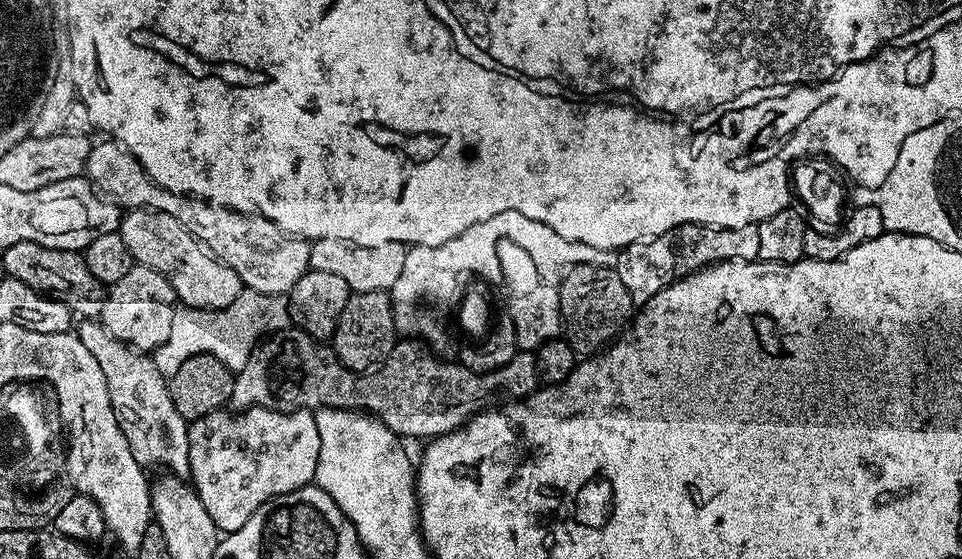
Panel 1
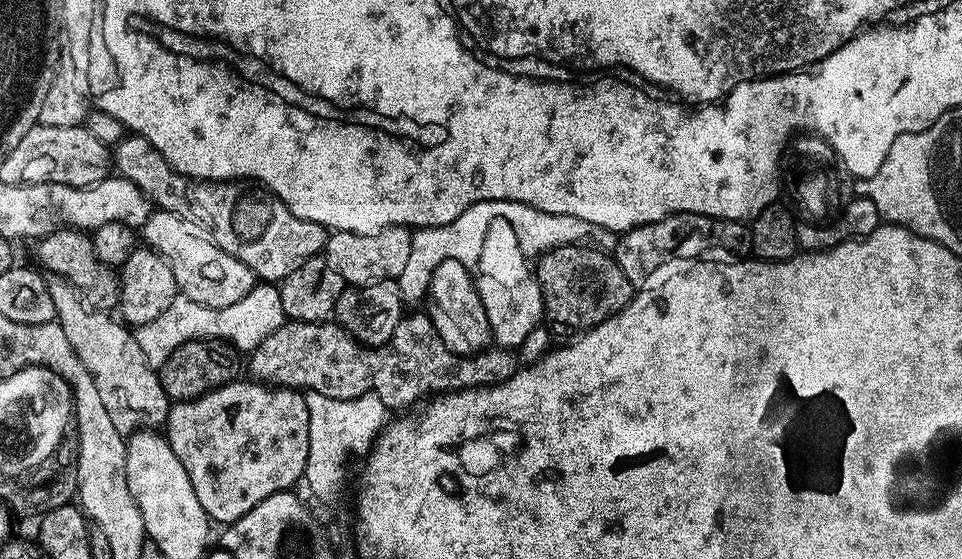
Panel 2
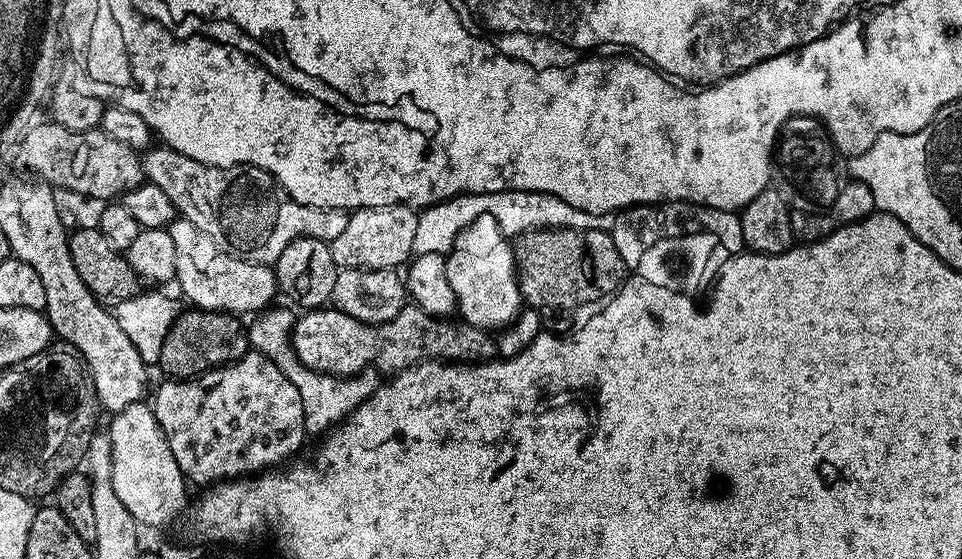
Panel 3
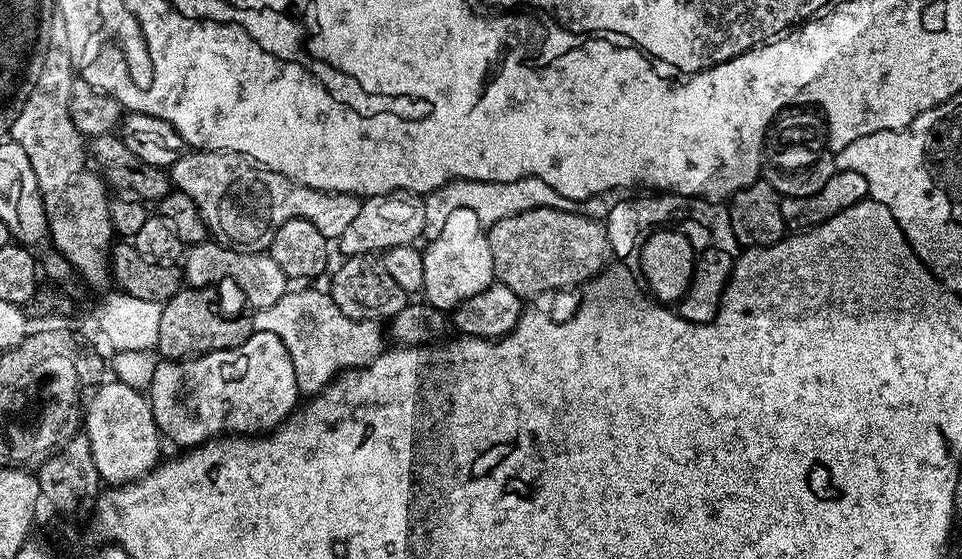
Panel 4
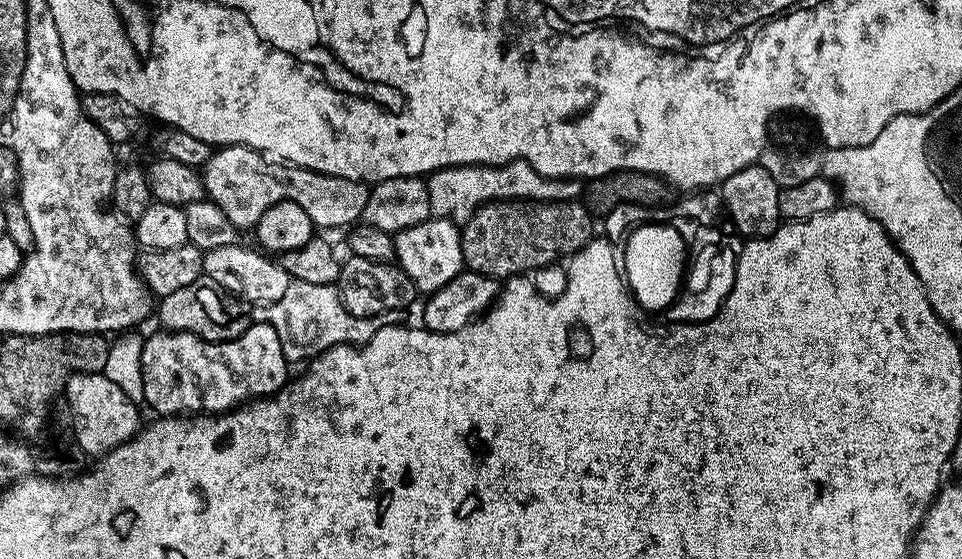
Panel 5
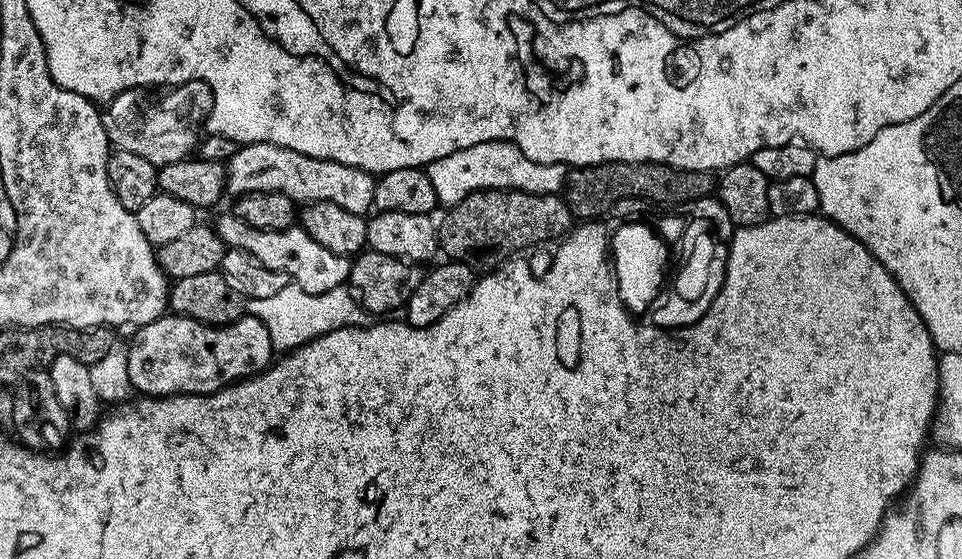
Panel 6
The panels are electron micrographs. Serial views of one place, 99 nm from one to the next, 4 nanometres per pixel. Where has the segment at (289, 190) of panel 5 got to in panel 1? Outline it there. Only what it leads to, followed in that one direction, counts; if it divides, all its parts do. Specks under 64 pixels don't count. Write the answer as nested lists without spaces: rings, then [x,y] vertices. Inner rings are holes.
[[[104,138],[101,141],[101,144],[93,143],[88,155],[86,176],[92,181],[93,189],[99,190],[112,203],[119,204],[121,209],[147,208],[154,212],[170,214],[170,218],[178,218],[178,222],[182,222],[182,226],[186,226],[192,231],[193,236],[208,249],[211,255],[215,256],[217,260],[221,260],[226,266],[230,266],[230,270],[234,270],[234,274],[238,274],[238,278],[247,291],[284,296],[291,292],[293,286],[298,282],[298,278],[302,278],[309,272],[309,241],[302,240],[298,236],[288,235],[277,224],[270,222],[264,216],[235,212],[217,204],[207,204],[204,200],[197,200],[195,196],[180,196],[176,192],[166,190],[153,182],[150,174],[146,174],[146,170],[138,162],[138,158],[134,158],[134,154],[127,152],[121,144],[117,144],[111,138]]]

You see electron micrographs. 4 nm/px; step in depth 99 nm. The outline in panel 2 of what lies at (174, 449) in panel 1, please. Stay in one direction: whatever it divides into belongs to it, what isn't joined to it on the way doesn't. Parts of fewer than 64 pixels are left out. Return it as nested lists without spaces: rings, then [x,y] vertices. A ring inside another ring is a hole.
[[[49,275],[47,281],[50,298],[54,298],[55,323],[62,326],[66,342],[70,342],[82,366],[86,366],[94,378],[102,406],[106,406],[114,421],[114,430],[131,434],[159,429],[167,421],[170,401],[163,392],[157,369],[152,368],[146,354],[142,354],[135,335],[115,315],[112,317],[107,311],[89,306],[69,280]]]

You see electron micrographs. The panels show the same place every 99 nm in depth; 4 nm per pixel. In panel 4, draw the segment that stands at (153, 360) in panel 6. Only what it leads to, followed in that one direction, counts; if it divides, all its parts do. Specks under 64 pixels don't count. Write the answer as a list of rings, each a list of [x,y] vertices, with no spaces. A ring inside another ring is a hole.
[[[254,331],[246,342],[233,349],[202,353],[184,360],[161,359],[146,395],[152,402],[154,422],[161,437],[165,441],[173,440],[177,449],[191,450],[225,434],[255,437],[272,432],[296,411],[302,393],[294,374],[294,362],[290,362],[290,354],[286,346],[282,346],[282,338],[278,338],[278,334]]]

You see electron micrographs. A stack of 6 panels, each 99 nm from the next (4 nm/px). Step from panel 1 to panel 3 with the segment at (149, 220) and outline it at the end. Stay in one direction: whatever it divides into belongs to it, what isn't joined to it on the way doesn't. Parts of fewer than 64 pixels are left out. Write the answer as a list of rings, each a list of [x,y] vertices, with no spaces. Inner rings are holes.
[[[177,218],[168,225],[167,230],[170,238],[174,238],[175,283],[180,284],[189,305],[209,312],[259,313],[267,309],[273,303],[271,300],[278,296],[276,274],[269,265],[255,264],[226,254],[226,250],[216,245],[210,234],[202,234],[202,230],[198,230],[198,226],[189,220]]]

